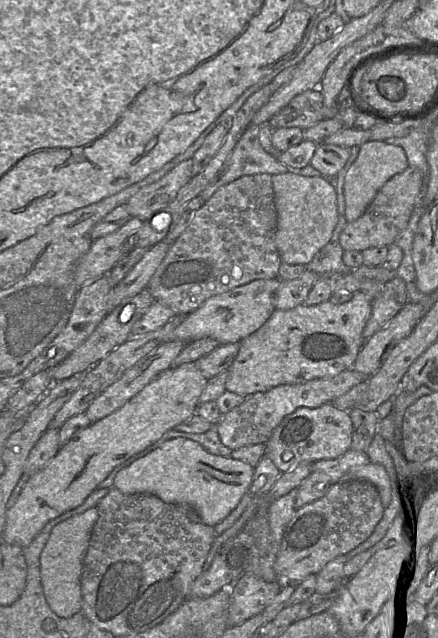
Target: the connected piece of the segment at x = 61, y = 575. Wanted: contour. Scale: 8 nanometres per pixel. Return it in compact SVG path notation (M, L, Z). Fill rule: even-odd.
M91 507L60 522L52 529L49 539L41 552L40 574L44 596L50 609L59 617L68 618L81 612L80 579L83 558L97 519L98 508Z

